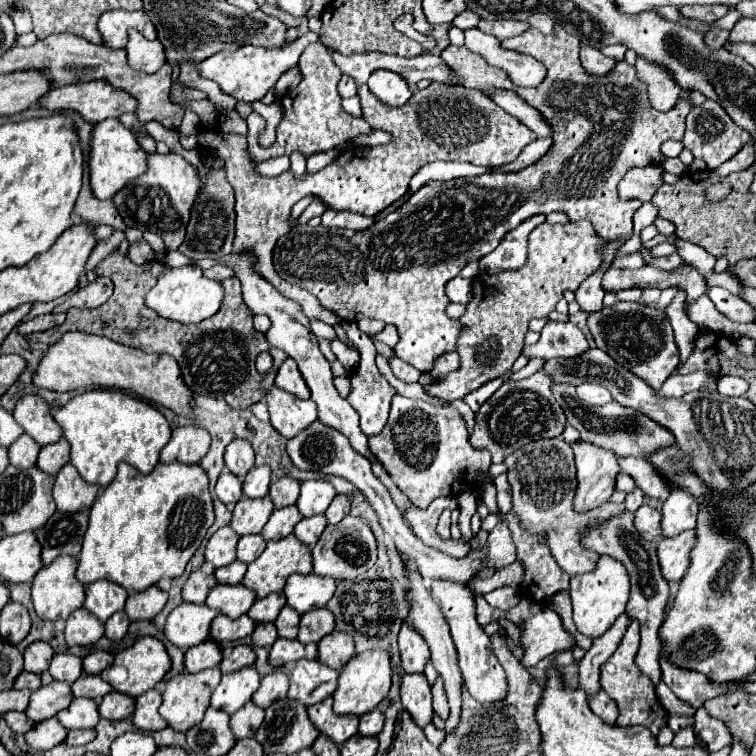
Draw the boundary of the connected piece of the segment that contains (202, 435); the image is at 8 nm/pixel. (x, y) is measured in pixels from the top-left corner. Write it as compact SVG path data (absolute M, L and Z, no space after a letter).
M182 426L172 432L170 442L160 454L160 462L198 464L210 448L210 434L200 426Z

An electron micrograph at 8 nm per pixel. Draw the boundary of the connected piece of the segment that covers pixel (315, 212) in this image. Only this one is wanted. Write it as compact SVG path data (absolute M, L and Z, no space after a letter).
M315 198L314 201L307 207L304 211L304 214L298 218L298 224L306 224L310 218L321 216L326 211L325 204L318 198Z

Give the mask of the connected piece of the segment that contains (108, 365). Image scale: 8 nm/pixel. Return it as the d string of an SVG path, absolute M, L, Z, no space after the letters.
M66 332L56 344L52 344L34 376L32 384L38 388L48 388L54 392L70 392L76 388L108 388L126 390L146 398L150 402L170 408L174 414L192 416L192 392L184 386L178 364L172 356L146 354L136 348L128 348L104 336L90 336L84 332Z

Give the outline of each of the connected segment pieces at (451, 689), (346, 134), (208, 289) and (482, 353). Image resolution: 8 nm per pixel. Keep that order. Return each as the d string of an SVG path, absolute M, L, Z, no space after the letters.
M406 570L406 574L408 574L408 580L410 580L410 596L412 596L412 602L410 602L410 618L414 620L416 632L420 632L424 636L424 640L428 642L432 664L434 664L438 676L444 680L444 692L446 692L446 698L448 698L448 708L450 708L450 718L446 720L444 732L450 734L450 732L456 730L458 720L460 720L460 710L462 710L462 684L464 682L462 682L462 674L460 674L460 668L458 668L458 662L456 662L458 654L456 654L454 642L450 638L448 622L446 622L444 614L440 612L440 606L434 602L434 598L430 596L430 592L424 588L422 576L418 572L410 572L410 570Z
M322 42L310 44L302 52L298 68L302 72L302 82L282 98L284 118L276 128L276 142L270 148L260 148L256 144L256 136L264 130L264 118L256 112L252 112L246 118L246 122L248 122L248 152L254 162L264 162L274 156L292 154L294 150L300 150L304 156L310 156L314 152L330 150L338 144L344 144L344 142L348 142L360 134L368 134L372 130L364 118L350 116L342 108L342 104L340 104L342 98L336 90L336 84L342 74L338 70L338 66L332 62L332 58L328 56L326 46Z
M192 264L192 266L180 266L180 268L166 268L160 274L156 286L146 294L146 306L162 318L176 320L182 324L194 324L214 316L222 304L222 298L224 298L222 284L216 280L208 280L202 274L202 268Z
M587 220L579 222L566 222L566 224L550 224L544 222L538 228L532 230L530 240L528 240L528 262L524 268L518 272L502 272L496 276L490 274L478 274L474 278L474 298L466 306L466 314L460 318L464 332L460 334L460 342L456 344L456 352L460 356L460 368L456 372L450 372L446 378L436 380L434 384L424 386L428 396L434 396L444 402L454 402L462 400L466 394L474 392L482 384L502 378L506 372L510 372L514 360L522 354L524 348L524 334L528 330L528 322L532 318L548 316L552 310L555 310L556 302L562 298L564 290L576 290L596 266L600 266L600 242L608 242L606 238L600 238L594 230L594 226Z

